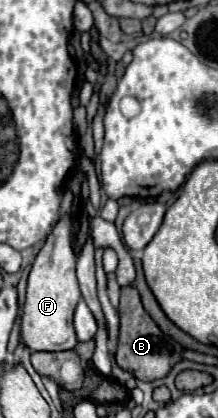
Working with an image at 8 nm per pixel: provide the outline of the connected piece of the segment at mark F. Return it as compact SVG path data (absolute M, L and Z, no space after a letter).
M59 220L47 242L39 250L27 280L27 296L21 316L21 344L31 352L63 352L77 346L73 330L73 310L79 302L79 284L76 276L76 254L71 246L71 220Z

